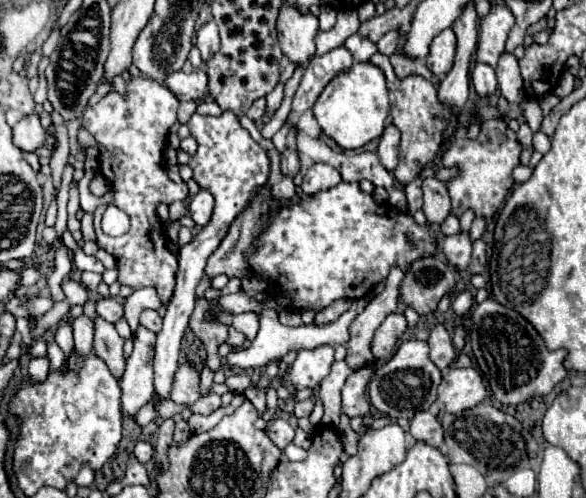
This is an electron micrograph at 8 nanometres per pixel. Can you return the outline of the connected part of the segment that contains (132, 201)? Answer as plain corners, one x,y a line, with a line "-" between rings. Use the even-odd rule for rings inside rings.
131,77
127,81
127,95
109,91
97,105
87,107
81,117
83,127
97,141
99,169
111,185
113,205
125,211
131,219
131,229
125,235
109,237
101,231
101,215
105,213
105,203
99,205
93,213
97,245
115,257
119,285
129,285
131,289
153,287
165,305
171,301
175,289
177,255
167,249
165,227
157,219
157,205
169,205
189,195
187,183
171,181
163,167
167,133
169,127
177,121
177,107
179,99
165,85
147,77
-
153,239
161,239
161,249
155,247

